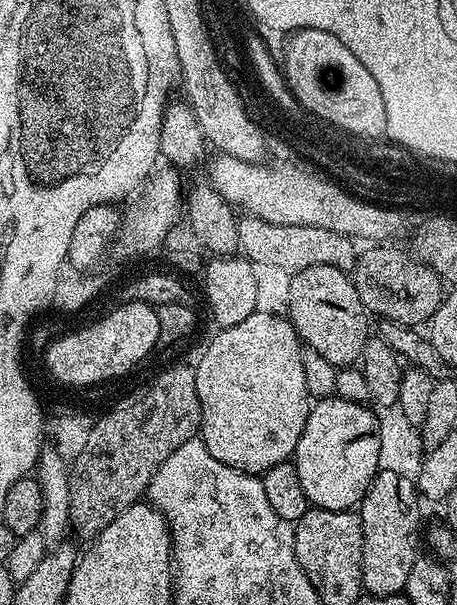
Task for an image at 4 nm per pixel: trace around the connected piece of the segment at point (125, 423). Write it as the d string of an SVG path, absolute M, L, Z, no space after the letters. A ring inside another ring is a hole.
M191 365L189 366L168 366L165 370L161 369L158 373L156 386L151 388L151 393L146 398L132 397L129 401L123 402L123 405L116 410L120 414L118 418L118 428L114 434L118 438L112 438L110 454L102 458L98 454L98 476L82 478L82 482L74 484L74 494L70 494L69 504L69 524L71 533L77 534L80 538L94 540L104 531L106 524L113 522L117 516L122 516L126 508L130 508L135 502L141 501L145 497L142 488L148 488L150 480L154 476L156 469L170 456L170 452L178 452L182 444L186 444L192 438L197 437L200 429L200 401L198 400L198 384L196 383L196 372Z

